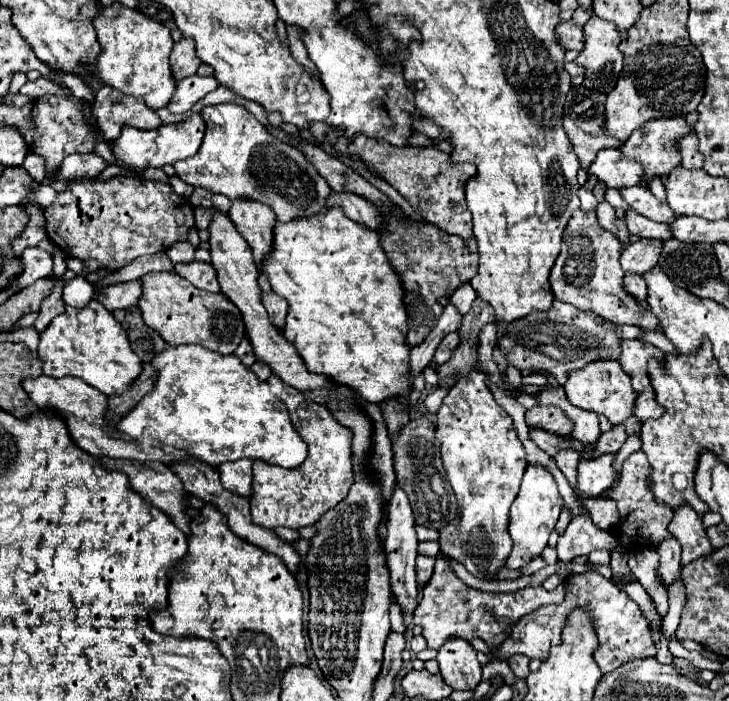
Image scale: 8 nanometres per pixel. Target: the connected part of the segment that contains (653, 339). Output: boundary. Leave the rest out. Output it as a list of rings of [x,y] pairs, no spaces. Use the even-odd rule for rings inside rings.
[[[658,328],[658,330],[654,330],[654,332],[644,332],[644,330],[640,330],[640,338],[646,340],[646,342],[650,342],[650,344],[654,344],[656,348],[660,348],[660,350],[664,350],[664,352],[676,352],[676,348],[674,348],[674,346],[670,344],[670,340],[664,336],[662,328]]]

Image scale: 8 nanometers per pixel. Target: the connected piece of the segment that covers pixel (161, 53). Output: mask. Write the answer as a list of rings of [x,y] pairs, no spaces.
[[[120,2],[100,6],[98,16],[94,18],[94,28],[102,46],[100,56],[96,56],[96,64],[92,64],[96,78],[124,94],[142,98],[152,110],[166,106],[176,88],[168,62],[174,46],[170,30],[162,22],[144,16],[138,10],[126,8]]]

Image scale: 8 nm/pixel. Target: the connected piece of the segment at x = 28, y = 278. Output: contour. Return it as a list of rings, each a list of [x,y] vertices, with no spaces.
[[[26,248],[22,254],[22,264],[24,264],[24,272],[18,278],[20,288],[30,286],[44,276],[52,276],[52,264],[54,262],[52,262],[52,256],[44,250]]]

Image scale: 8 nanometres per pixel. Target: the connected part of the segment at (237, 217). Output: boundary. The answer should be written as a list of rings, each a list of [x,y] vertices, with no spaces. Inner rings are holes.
[[[232,200],[228,214],[236,230],[250,244],[256,264],[260,264],[272,246],[272,228],[276,222],[272,208],[254,200]]]

